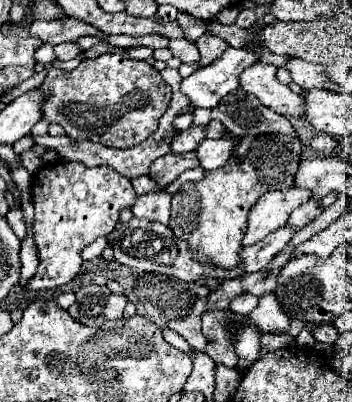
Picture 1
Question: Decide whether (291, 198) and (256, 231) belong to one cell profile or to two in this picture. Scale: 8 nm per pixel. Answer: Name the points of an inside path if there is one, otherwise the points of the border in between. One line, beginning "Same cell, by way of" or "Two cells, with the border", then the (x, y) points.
Same cell, by way of (284, 207)

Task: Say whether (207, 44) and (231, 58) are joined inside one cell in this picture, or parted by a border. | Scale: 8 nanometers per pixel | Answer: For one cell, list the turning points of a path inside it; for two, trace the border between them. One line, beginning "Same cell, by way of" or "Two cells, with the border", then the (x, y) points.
Two cells, with the border (200, 67), (209, 65), (218, 57), (221, 57), (221, 54), (224, 53), (224, 51), (226, 51), (226, 49), (228, 49), (229, 46)

